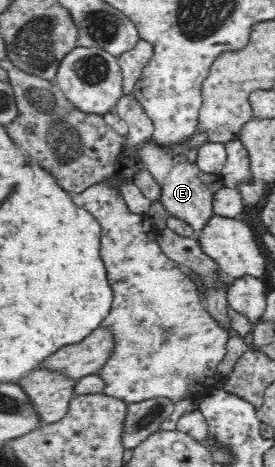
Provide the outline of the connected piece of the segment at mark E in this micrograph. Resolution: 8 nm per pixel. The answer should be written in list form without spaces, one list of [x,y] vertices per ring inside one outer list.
[[[142,144],[138,148],[138,153],[140,153],[140,159],[146,163],[149,173],[161,185],[160,201],[167,216],[173,216],[185,222],[197,233],[214,214],[212,197],[216,189],[224,186],[223,179],[220,175],[202,172],[194,162],[189,162],[184,154],[169,156],[163,148],[157,148],[151,144]]]

